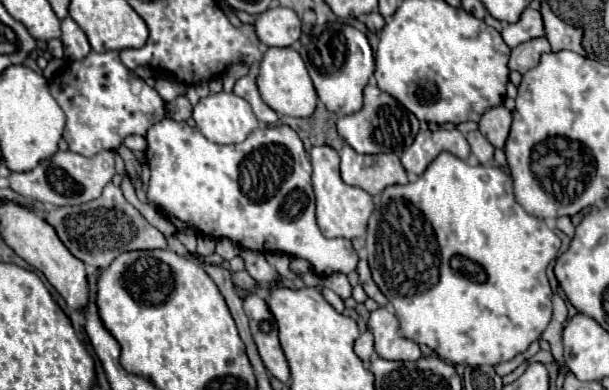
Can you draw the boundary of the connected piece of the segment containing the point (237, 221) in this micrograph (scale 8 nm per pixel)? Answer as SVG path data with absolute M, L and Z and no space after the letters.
M162 119L160 123L152 125L150 131L148 131L148 149L146 149L146 161L150 165L150 181L148 181L148 189L146 189L146 197L150 201L150 205L158 207L158 209L164 209L166 213L174 215L176 219L180 221L186 221L186 223L192 223L198 231L202 231L204 235L212 235L216 239L220 237L226 237L234 243L238 243L242 249L252 249L252 251L280 251L288 257L298 257L298 259L306 259L312 267L314 267L314 273L320 275L320 277L328 277L332 273L350 273L356 269L356 263L358 263L358 255L356 251L352 249L352 243L348 239L328 239L320 233L318 225L316 225L316 217L314 217L314 191L312 191L312 183L310 183L310 175L312 175L312 165L310 165L310 159L304 151L304 145L300 141L300 137L296 135L294 129L290 129L288 125L278 125L278 127L266 127L266 129L256 129L254 133L248 135L246 141L242 143L236 143L236 145L218 145L218 143L212 143L208 141L200 129L196 127L190 127L188 123L178 123L174 119Z

